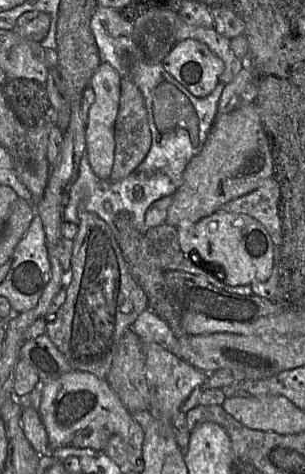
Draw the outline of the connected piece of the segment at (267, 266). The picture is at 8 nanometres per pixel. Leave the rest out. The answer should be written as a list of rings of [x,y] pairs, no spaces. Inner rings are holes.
[[[214,212],[192,224],[176,227],[181,251],[191,258],[195,255],[201,263],[214,264],[223,271],[222,281],[230,286],[251,285],[266,281],[274,268],[274,245],[266,229],[254,218],[239,213]]]

